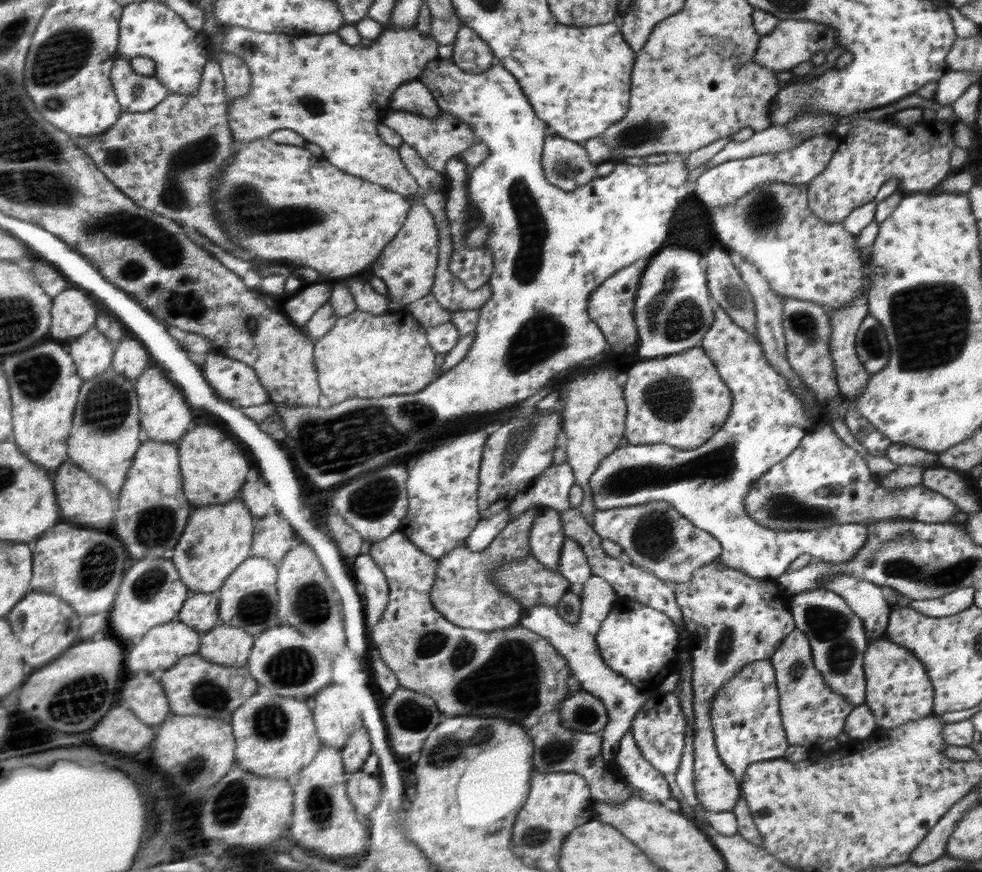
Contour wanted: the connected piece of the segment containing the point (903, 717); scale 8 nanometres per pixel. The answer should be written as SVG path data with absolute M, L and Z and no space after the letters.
M883 635L867 646L863 667L866 679L865 703L874 712L878 727L900 727L901 724L934 714L934 686L929 681L925 665L910 649L887 640Z

